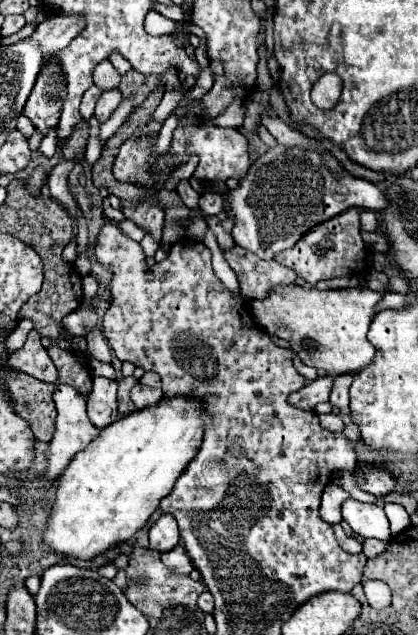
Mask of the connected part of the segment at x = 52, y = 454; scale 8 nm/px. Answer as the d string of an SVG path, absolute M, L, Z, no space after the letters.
M65 384L57 386L57 392L53 396L55 406L57 406L57 424L55 424L53 440L49 442L49 446L51 446L49 452L47 452L49 468L43 476L43 484L45 484L43 490L47 490L53 484L53 480L67 468L67 464L73 460L73 456L77 452L81 452L99 434L99 430L91 424L91 420L87 416L87 398L89 398L89 394L81 394L73 386L65 386Z

